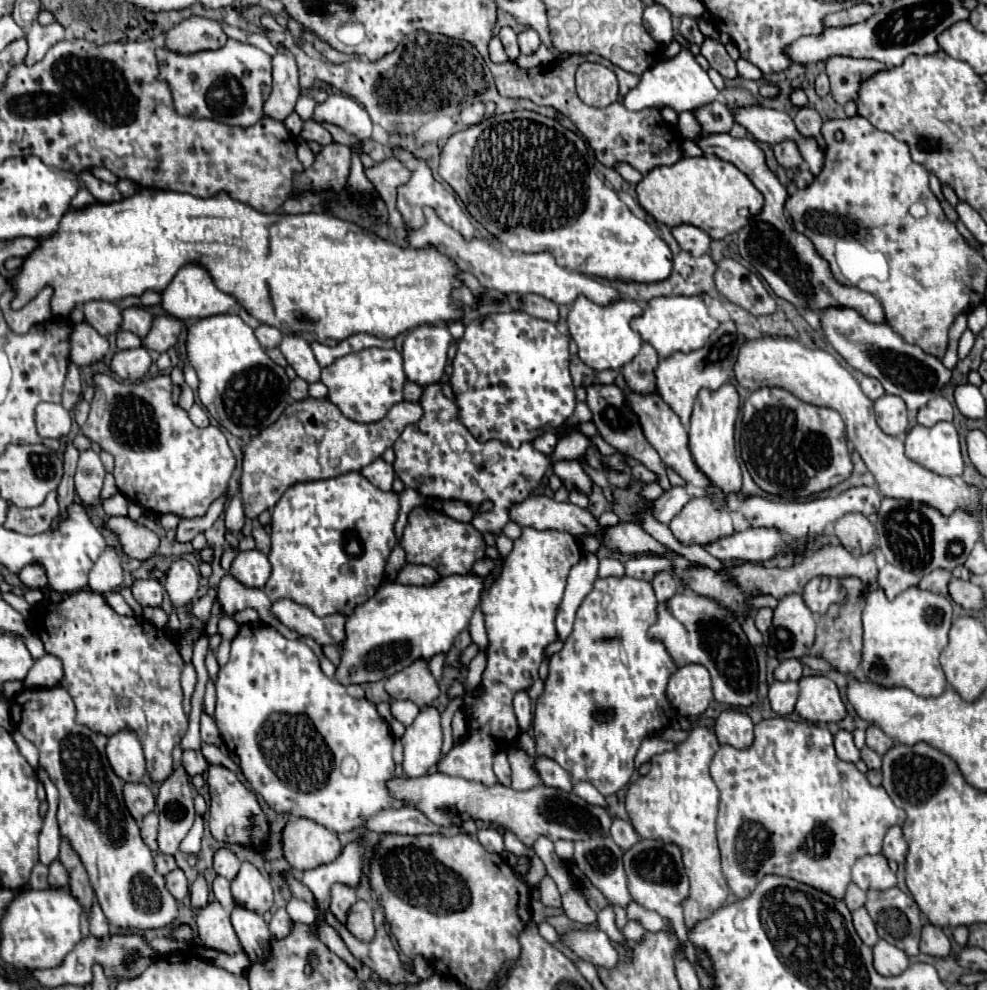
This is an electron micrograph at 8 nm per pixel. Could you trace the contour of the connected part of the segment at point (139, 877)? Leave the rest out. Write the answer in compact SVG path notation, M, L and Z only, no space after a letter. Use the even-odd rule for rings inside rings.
M62 687L52 689L22 689L16 697L10 699L10 717L14 727L36 745L40 753L40 765L48 773L50 781L56 785L60 793L60 805L58 805L58 825L60 835L64 835L72 847L78 851L86 871L92 889L96 891L98 903L102 911L106 913L108 921L114 927L120 929L132 929L132 931L144 931L144 929L160 929L168 927L176 921L178 915L178 903L168 893L164 885L164 875L156 871L152 851L144 843L140 835L140 825L134 821L130 811L126 809L122 787L124 781L114 773L106 759L106 741L108 737L96 731L90 731L84 725L76 723L76 707L72 697Z

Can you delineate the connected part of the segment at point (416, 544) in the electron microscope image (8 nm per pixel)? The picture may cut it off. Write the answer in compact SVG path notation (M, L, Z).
M426 505L414 507L408 515L408 523L404 527L400 545L406 551L408 563L420 563L430 565L436 569L442 577L446 575L466 575L472 571L472 565L484 557L486 543L482 539L482 533L472 527L472 523L460 523L450 519L448 515L430 509Z

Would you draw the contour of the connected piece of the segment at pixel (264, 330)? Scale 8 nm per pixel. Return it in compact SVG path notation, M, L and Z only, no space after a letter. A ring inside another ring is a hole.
M260 325L256 331L254 331L256 339L260 341L262 347L266 349L272 349L272 347L278 347L280 341L282 341L282 333L276 329L276 327L270 327L270 325Z

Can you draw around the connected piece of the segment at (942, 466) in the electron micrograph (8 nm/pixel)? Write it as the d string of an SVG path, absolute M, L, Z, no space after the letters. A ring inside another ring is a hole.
M940 421L934 427L912 427L904 445L908 459L938 475L956 477L964 471L958 433L950 421Z

